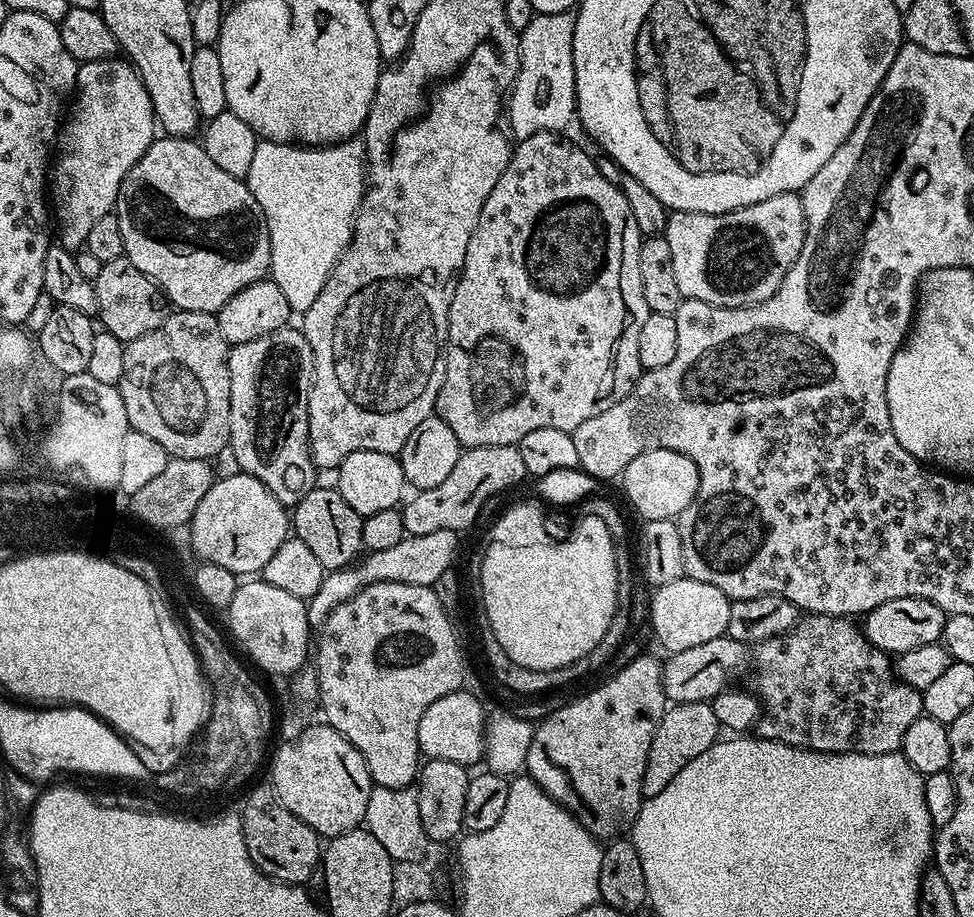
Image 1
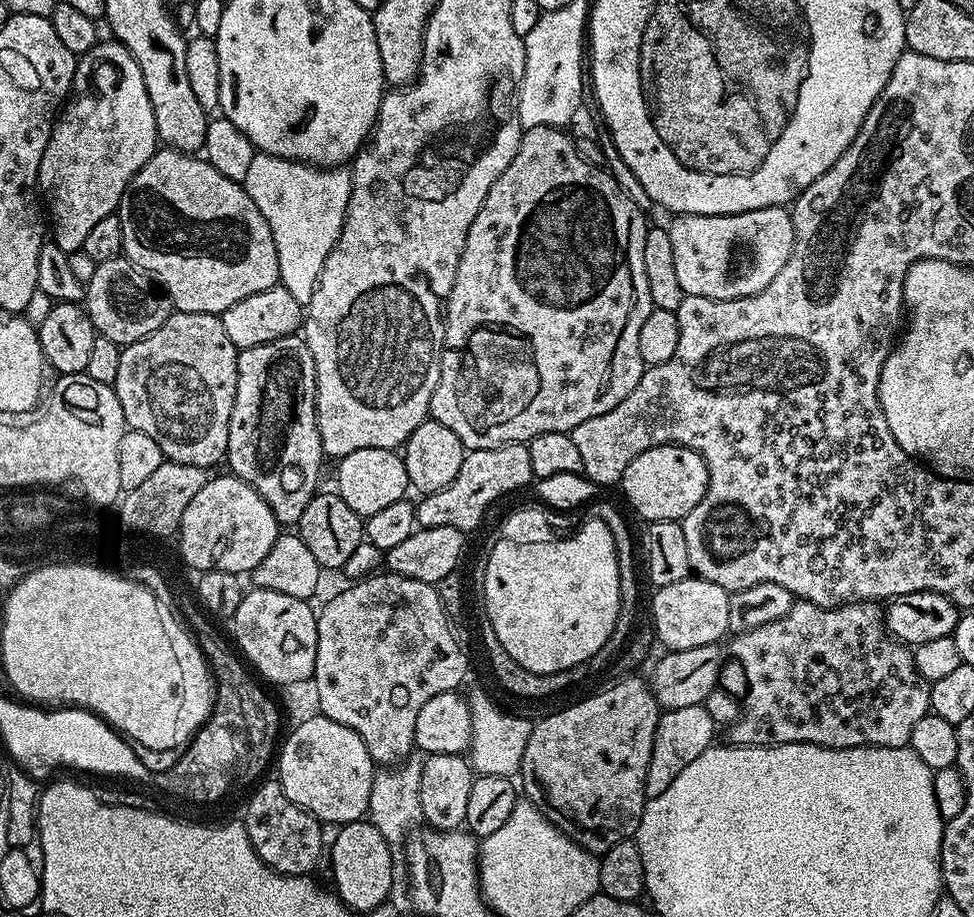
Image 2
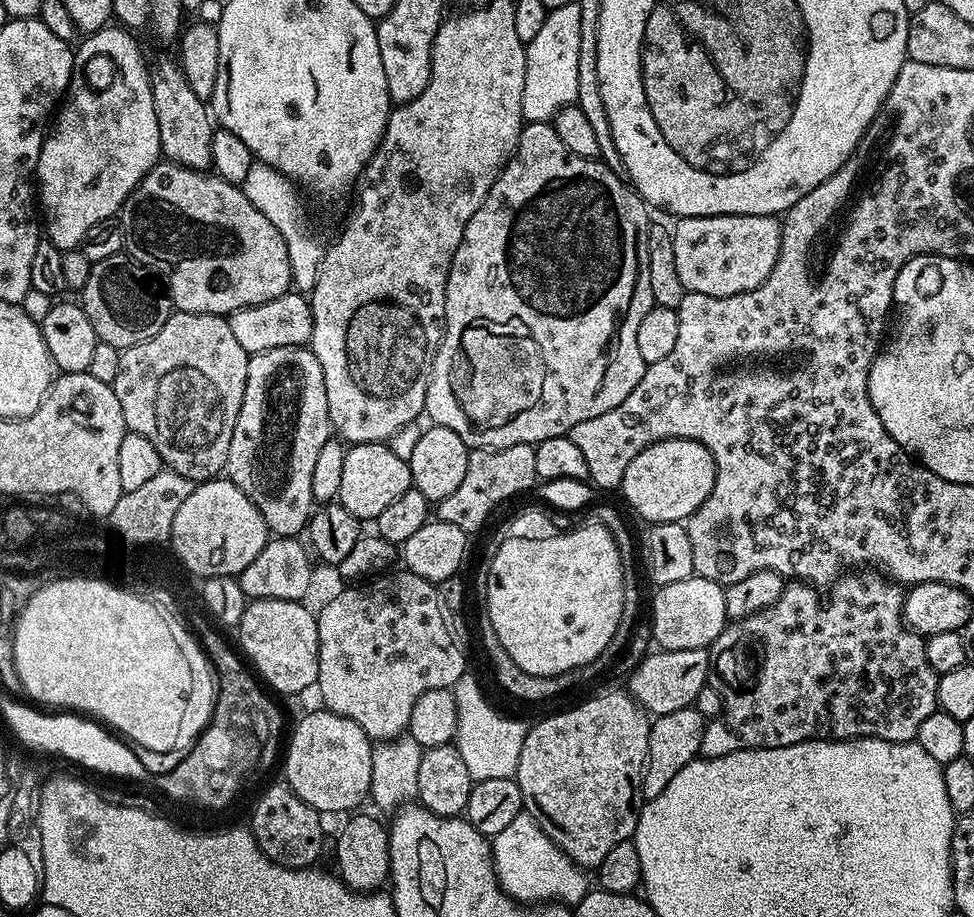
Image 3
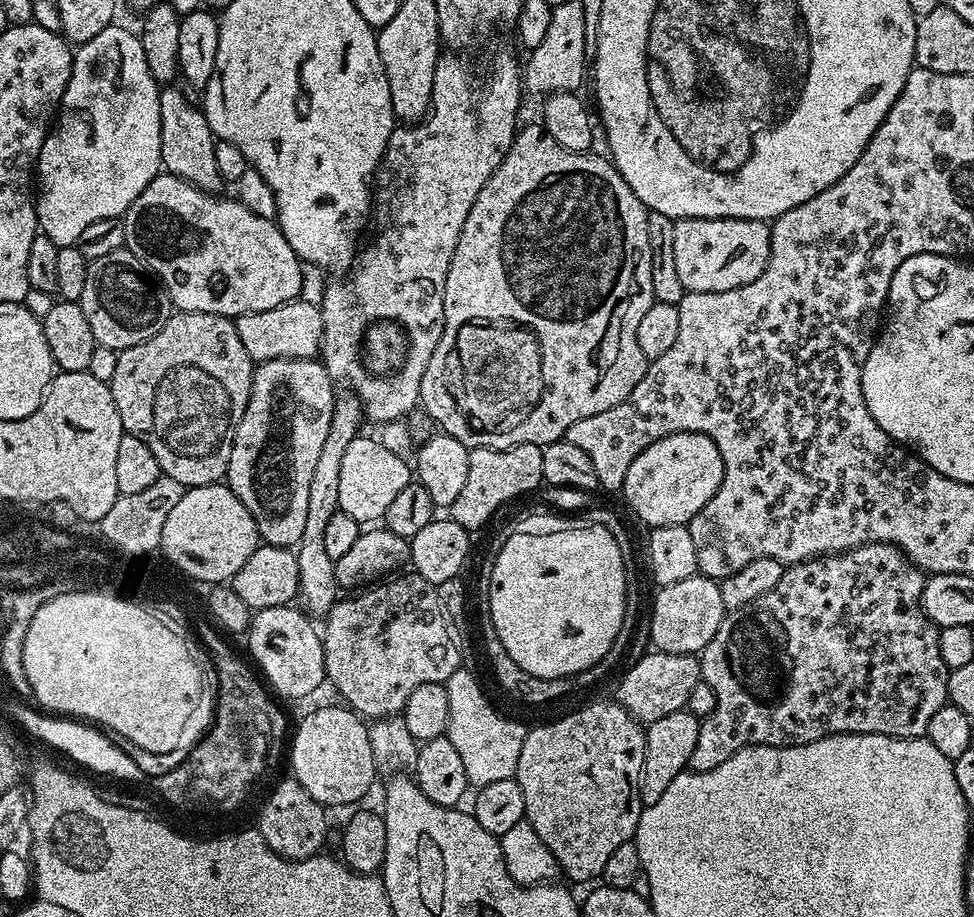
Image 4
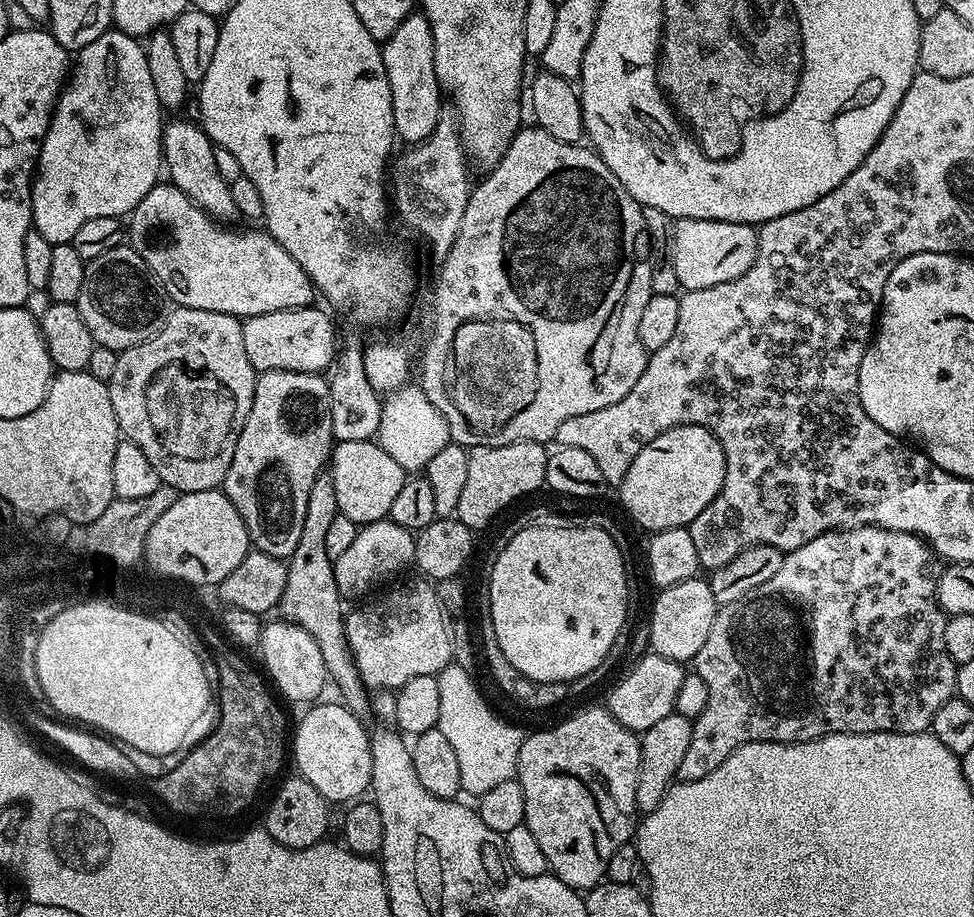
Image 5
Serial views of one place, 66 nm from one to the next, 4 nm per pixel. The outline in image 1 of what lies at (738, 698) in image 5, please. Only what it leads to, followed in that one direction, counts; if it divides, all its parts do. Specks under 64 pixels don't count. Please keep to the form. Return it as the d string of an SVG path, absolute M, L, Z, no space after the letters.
M808 614L797 622L794 627L781 636L764 640L754 648L754 672L756 668L756 685L754 691L760 698L762 709L760 720L756 723L754 732L761 740L777 740L795 748L809 748L812 752L857 752L858 754L890 754L903 749L906 730L924 711L924 698L919 688L912 688L905 680L896 674L889 653L875 648L866 637L863 627L855 619L846 616L818 616Z

